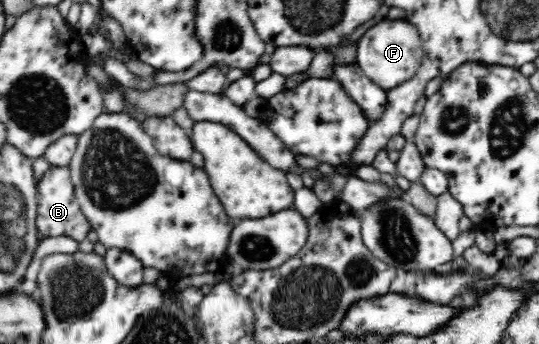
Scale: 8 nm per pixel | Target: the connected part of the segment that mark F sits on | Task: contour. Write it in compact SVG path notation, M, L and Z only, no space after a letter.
M385 17L385 21L381 20L381 23L367 29L357 41L355 64L373 83L387 91L411 79L419 69L423 55L421 36L415 25L407 23L405 19L389 21Z

